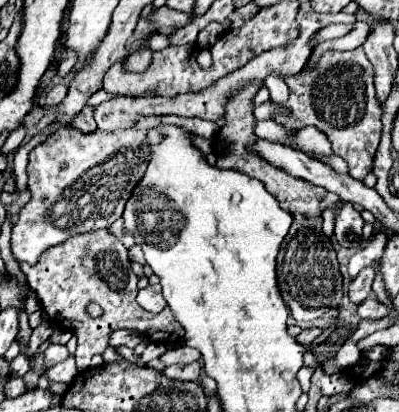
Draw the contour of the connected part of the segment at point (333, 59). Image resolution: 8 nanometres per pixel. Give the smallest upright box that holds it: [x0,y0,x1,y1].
[273,48,383,180]

